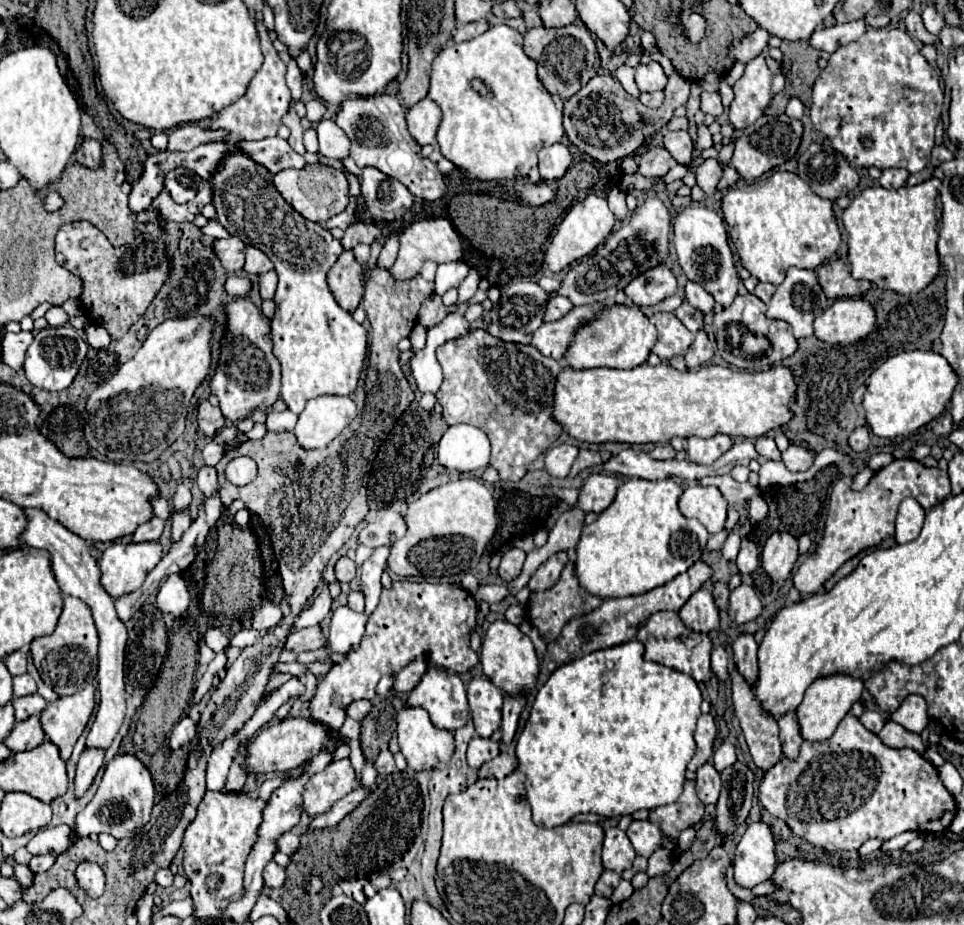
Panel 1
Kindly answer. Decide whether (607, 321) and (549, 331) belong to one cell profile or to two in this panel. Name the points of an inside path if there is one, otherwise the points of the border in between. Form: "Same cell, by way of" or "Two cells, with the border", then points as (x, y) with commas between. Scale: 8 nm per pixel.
Two cells, with the border (562, 362), (576, 330), (585, 321), (595, 319), (604, 304)

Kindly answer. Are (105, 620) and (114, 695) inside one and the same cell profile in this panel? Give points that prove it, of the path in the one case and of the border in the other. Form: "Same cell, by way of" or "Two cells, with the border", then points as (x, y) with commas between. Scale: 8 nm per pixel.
Same cell, by way of (111, 658)

